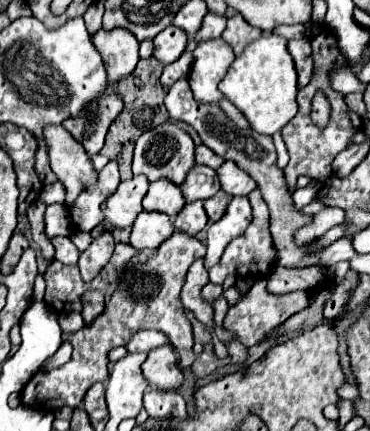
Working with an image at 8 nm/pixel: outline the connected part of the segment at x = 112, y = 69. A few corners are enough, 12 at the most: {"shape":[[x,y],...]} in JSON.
{"shape":[[100,29],[92,45],[110,83],[136,69],[138,41],[128,29]]}

